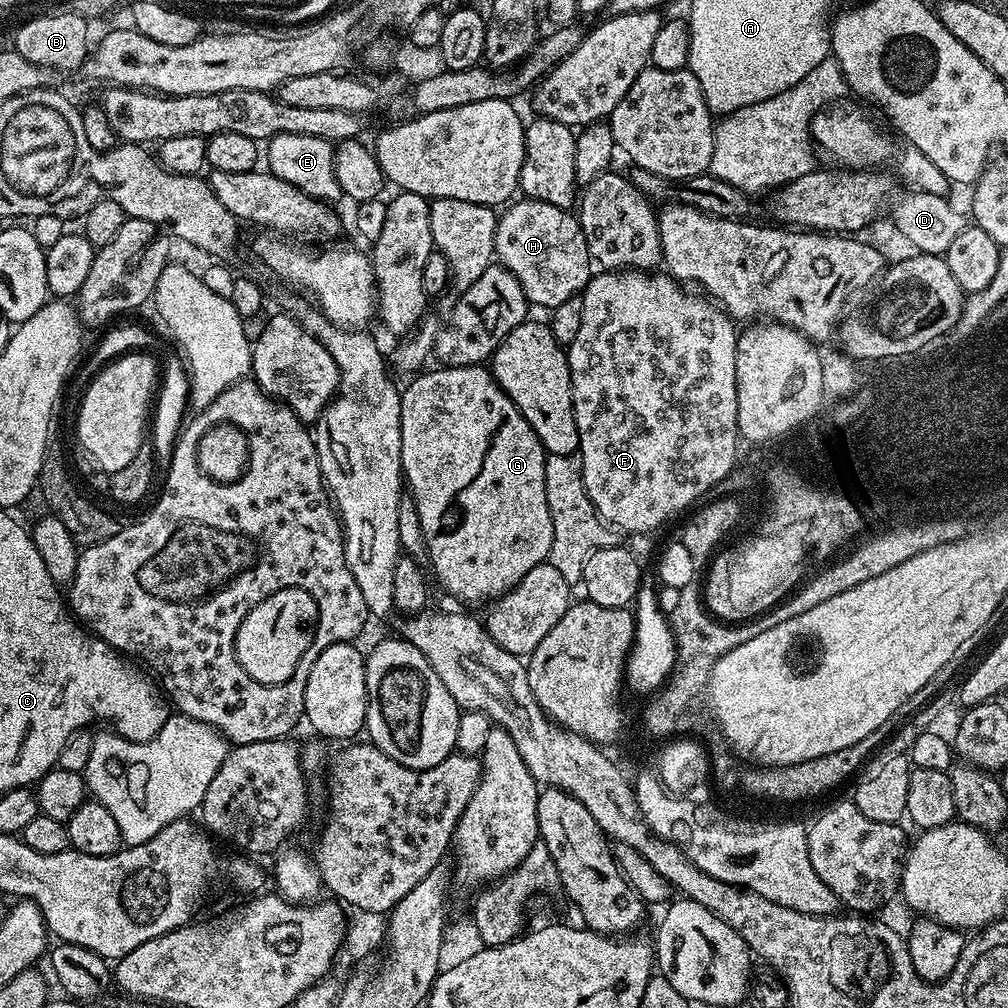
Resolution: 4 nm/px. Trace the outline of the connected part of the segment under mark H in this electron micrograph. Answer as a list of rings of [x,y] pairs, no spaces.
[[[520,198],[509,203],[504,210],[504,213],[502,211],[499,213],[496,222],[495,259],[503,268],[510,270],[510,274],[514,274],[514,278],[518,278],[529,305],[536,307],[537,304],[540,308],[551,310],[572,296],[581,295],[594,275],[594,261],[592,255],[588,253],[586,238],[580,228],[579,219],[571,211],[554,206],[550,202],[527,198]]]

